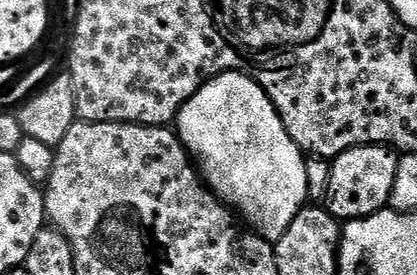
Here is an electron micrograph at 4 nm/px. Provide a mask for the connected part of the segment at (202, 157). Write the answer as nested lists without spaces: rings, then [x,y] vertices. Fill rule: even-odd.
[[[229,72],[220,74],[217,78],[209,78],[202,88],[198,88],[198,92],[194,92],[194,96],[190,96],[190,100],[186,100],[186,104],[180,110],[179,116],[176,117],[174,130],[180,141],[184,143],[184,149],[194,159],[195,165],[198,167],[198,173],[204,179],[208,189],[225,206],[235,211],[251,229],[255,230],[257,234],[260,234],[268,242],[274,244],[278,240],[282,240],[282,236],[286,236],[286,228],[290,228],[290,224],[294,224],[294,216],[298,216],[298,212],[305,209],[306,203],[309,201],[308,185],[306,184],[308,163],[304,151],[298,148],[298,144],[294,144],[290,132],[286,132],[286,128],[270,100],[270,96],[266,96],[264,89],[255,80],[239,72]]]

